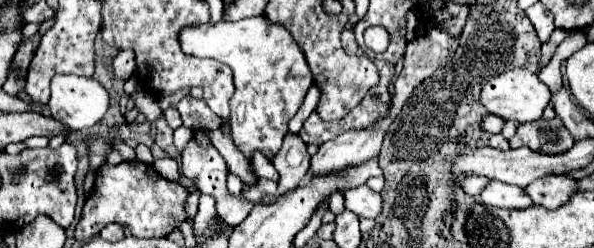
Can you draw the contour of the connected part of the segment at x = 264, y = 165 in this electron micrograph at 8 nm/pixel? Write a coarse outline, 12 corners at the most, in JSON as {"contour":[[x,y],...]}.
{"contour":[[254,153],[252,169],[258,177],[278,181],[270,159]]}

